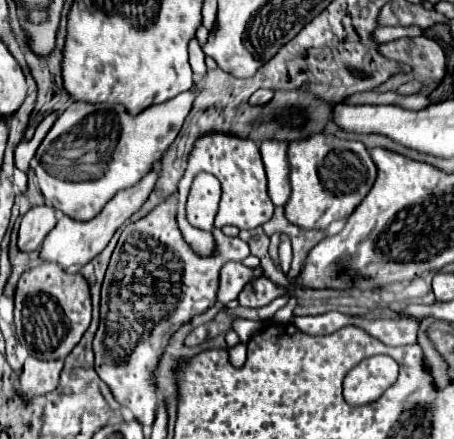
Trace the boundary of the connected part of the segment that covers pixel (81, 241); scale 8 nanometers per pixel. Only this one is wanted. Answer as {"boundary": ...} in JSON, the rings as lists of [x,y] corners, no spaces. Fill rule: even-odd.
{"boundary":[[[158,161],[148,173],[146,177],[142,177],[142,181],[138,181],[136,185],[128,187],[128,189],[122,189],[118,191],[108,203],[106,207],[90,221],[76,221],[76,219],[70,219],[68,215],[64,215],[56,227],[46,235],[44,243],[42,243],[42,249],[40,249],[40,257],[44,261],[56,261],[62,269],[72,269],[72,267],[80,267],[84,265],[86,261],[90,261],[92,257],[96,257],[106,245],[108,241],[112,239],[112,235],[116,233],[116,229],[128,221],[148,199],[148,195],[154,191],[156,187],[156,181],[160,177],[160,171],[162,171],[162,163]]]}

